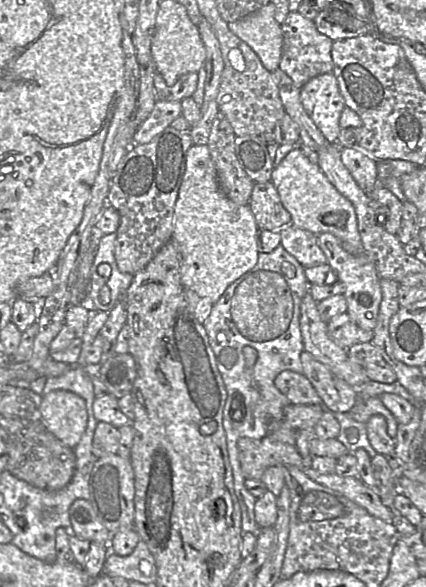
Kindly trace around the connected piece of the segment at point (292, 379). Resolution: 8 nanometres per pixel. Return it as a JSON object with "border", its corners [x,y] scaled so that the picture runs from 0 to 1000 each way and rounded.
{"border":[[[692,632],[657,634],[646,647],[646,659],[690,690],[756,690],[756,681],[728,649]]]}

